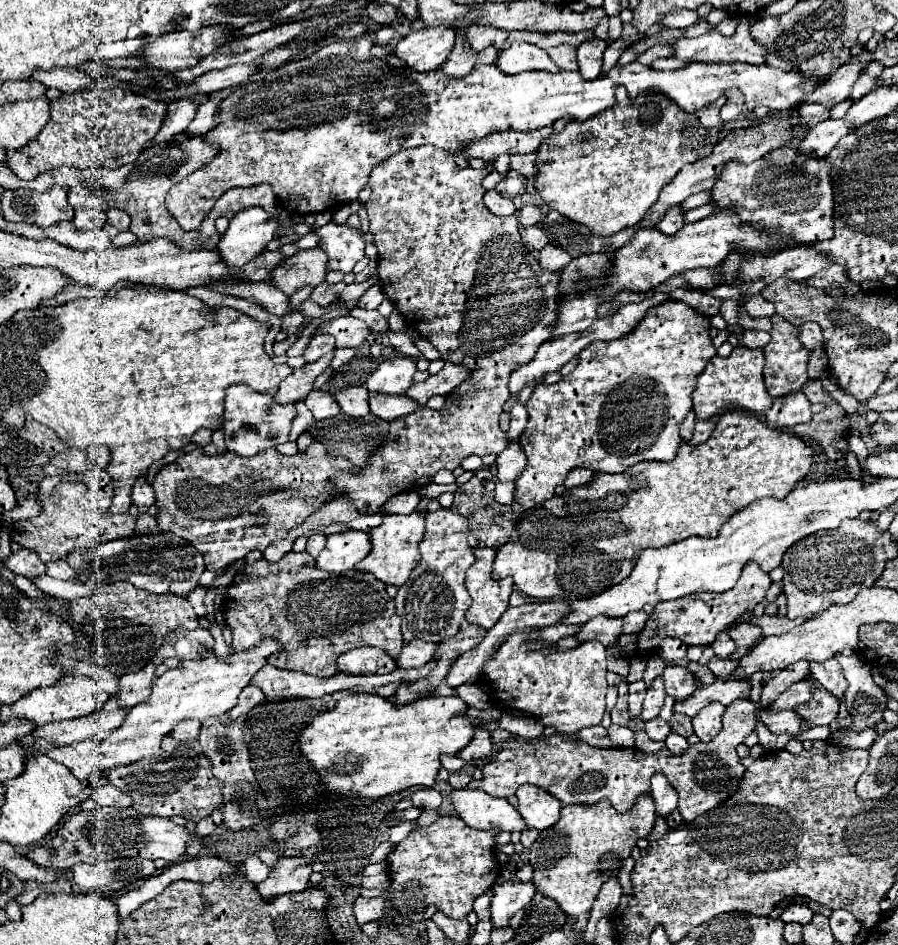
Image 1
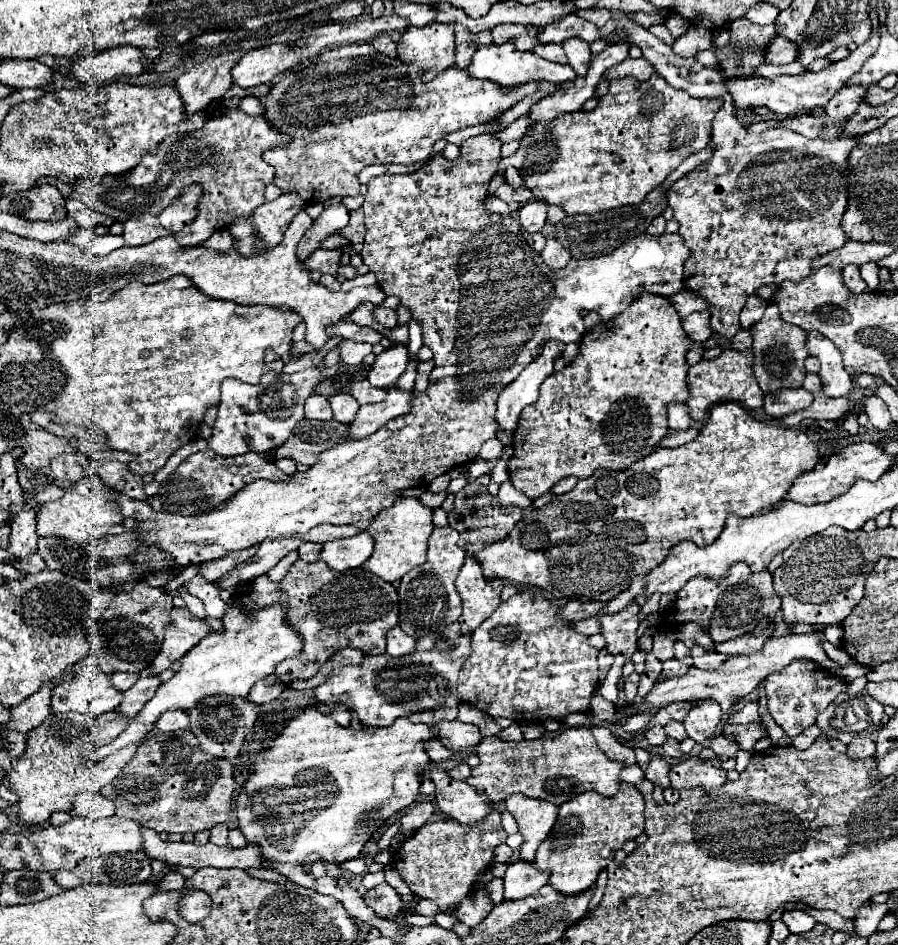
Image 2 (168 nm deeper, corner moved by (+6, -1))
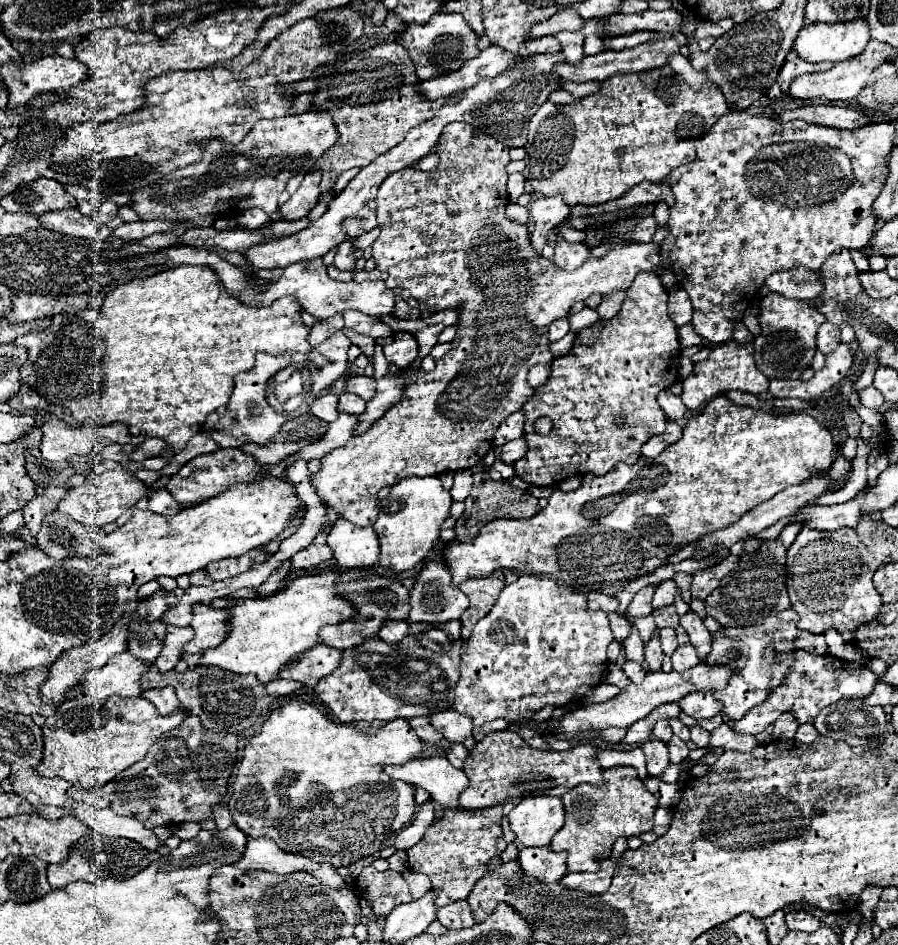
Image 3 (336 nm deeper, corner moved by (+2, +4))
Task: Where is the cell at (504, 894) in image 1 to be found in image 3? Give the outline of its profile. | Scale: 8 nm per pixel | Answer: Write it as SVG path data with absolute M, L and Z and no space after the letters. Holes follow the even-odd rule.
M525 847L519 851L519 863L527 875L537 877L541 883L557 883L563 875L567 875L567 853L555 853L549 847Z

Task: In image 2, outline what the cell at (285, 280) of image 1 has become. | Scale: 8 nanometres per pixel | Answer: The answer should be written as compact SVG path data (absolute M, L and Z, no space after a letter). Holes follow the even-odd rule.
M315 250L301 262L307 270L317 270L321 274L337 274L337 268L341 264L341 254L337 250Z

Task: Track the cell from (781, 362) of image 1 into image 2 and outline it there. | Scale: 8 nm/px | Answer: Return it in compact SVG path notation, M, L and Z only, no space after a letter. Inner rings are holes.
M769 304L763 318L755 324L755 328L751 328L751 334L753 334L755 378L761 386L761 390L765 394L769 394L769 392L775 392L775 390L781 390L781 388L803 386L803 378L805 378L803 362L809 356L809 352L805 348L805 338L807 338L805 330L781 320L779 310L773 304Z

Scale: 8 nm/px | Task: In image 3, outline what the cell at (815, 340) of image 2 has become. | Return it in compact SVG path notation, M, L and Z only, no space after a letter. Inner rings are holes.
M825 321L819 327L819 333L817 333L817 349L827 355L827 353L835 351L835 347L839 343L841 343L841 339L839 339L839 327L833 325L833 323L829 323L829 321Z

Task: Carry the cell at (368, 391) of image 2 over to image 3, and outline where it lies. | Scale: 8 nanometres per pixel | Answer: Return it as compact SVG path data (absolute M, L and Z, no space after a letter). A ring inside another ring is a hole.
M365 375L351 377L347 381L347 391L359 395L363 401L369 401L375 395L375 379L373 377L365 377Z

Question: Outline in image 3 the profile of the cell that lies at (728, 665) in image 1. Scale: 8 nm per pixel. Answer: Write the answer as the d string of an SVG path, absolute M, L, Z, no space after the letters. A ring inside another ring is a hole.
M693 611L681 615L681 627L687 631L691 643L695 645L699 659L705 659L707 651L711 651L711 633L705 629L701 617Z

